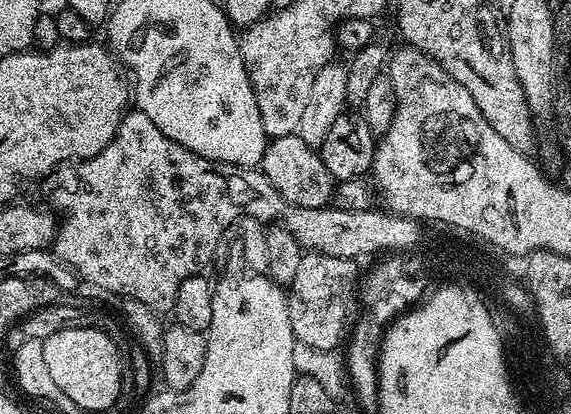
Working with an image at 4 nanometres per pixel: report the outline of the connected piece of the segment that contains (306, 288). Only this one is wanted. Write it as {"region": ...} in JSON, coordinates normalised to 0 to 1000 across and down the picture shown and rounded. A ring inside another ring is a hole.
{"region":[[[543,609],[529,618],[517,674],[503,693],[510,800],[522,826],[576,845],[588,845],[599,831],[615,758],[629,727],[625,640],[623,628],[608,621]]]}

